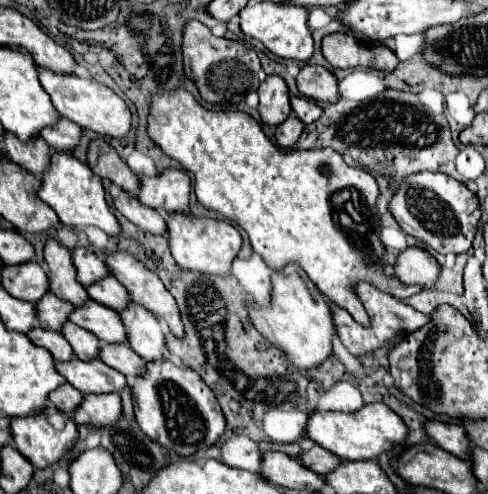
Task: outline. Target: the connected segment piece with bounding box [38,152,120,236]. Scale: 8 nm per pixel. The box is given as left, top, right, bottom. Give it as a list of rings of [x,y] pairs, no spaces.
[[[52,152],[50,166],[40,174],[42,186],[38,188],[40,200],[44,200],[66,226],[96,226],[108,236],[120,234],[120,224],[104,198],[102,180],[90,170],[88,164],[80,162],[68,152]]]

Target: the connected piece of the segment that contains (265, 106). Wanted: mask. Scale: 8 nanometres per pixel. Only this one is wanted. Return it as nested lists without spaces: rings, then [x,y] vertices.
[[[276,74],[266,76],[266,80],[260,82],[258,86],[258,96],[260,96],[258,112],[264,124],[278,126],[292,114],[288,100],[288,86],[280,76]]]

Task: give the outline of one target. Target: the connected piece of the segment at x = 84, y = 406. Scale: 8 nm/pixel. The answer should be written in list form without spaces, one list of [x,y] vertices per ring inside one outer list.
[[[118,392],[108,394],[84,394],[82,402],[74,410],[76,424],[98,422],[100,426],[112,424],[112,420],[120,418],[120,396]]]

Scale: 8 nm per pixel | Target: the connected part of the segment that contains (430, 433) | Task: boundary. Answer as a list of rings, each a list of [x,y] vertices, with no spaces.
[[[426,420],[424,424],[426,436],[440,448],[448,450],[450,454],[458,458],[468,458],[468,448],[472,446],[468,442],[468,436],[458,422],[440,422],[440,420]]]

